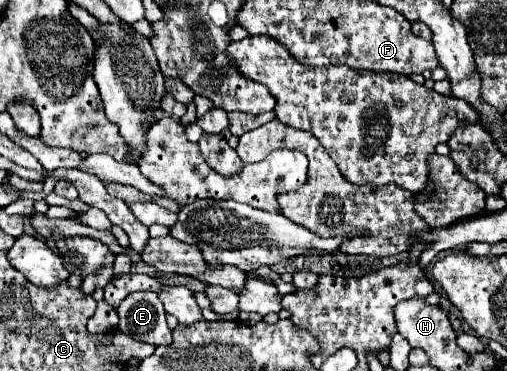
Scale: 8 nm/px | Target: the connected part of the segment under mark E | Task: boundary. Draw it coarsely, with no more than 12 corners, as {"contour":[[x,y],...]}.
{"contour":[[132,292],[116,308],[120,332],[172,344],[156,292]]}

